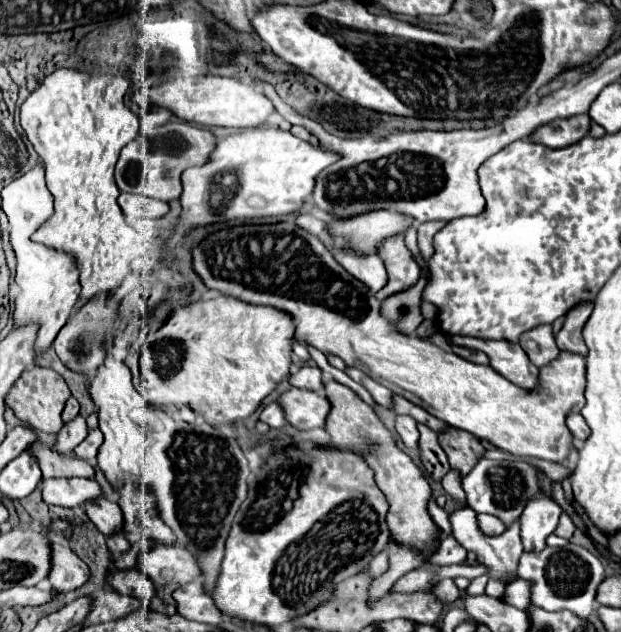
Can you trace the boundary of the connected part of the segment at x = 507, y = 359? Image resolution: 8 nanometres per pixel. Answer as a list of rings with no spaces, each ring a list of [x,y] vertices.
[[[447,336],[447,340],[449,344],[455,346],[465,346],[485,352],[489,356],[491,368],[501,376],[505,376],[509,382],[529,390],[539,386],[539,368],[531,364],[531,360],[527,358],[527,354],[519,344],[507,340],[481,340],[469,336]]]

